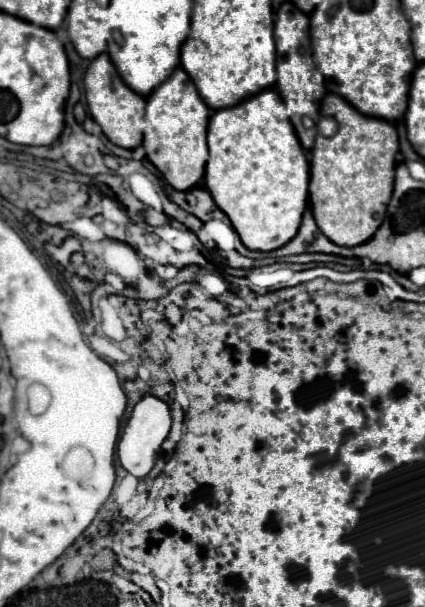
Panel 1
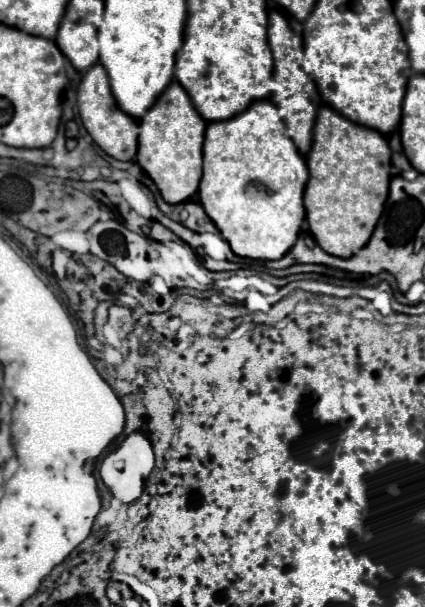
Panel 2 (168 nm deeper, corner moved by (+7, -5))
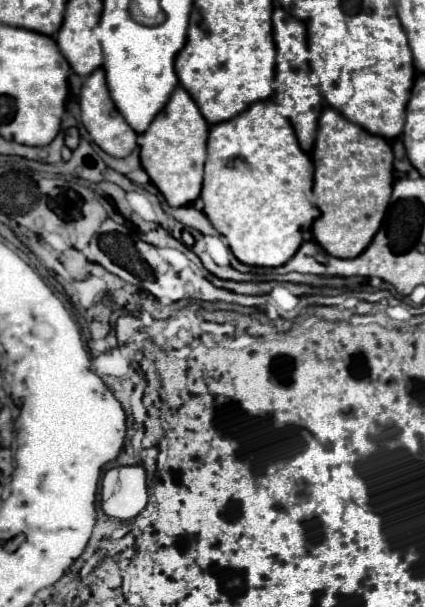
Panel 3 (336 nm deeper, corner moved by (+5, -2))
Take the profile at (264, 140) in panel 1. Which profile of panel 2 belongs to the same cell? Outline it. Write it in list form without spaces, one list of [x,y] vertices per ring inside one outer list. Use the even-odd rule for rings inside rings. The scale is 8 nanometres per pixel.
[[[254,101],[246,111],[234,115],[232,119],[208,123],[204,139],[204,175],[200,181],[198,195],[206,215],[214,221],[214,225],[220,229],[220,233],[224,235],[224,239],[230,243],[232,251],[238,257],[262,259],[262,261],[280,259],[294,245],[306,215],[302,203],[306,181],[308,181],[306,161],[296,151],[278,115],[278,109],[270,101]],[[256,183],[270,189],[268,191],[258,189]]]

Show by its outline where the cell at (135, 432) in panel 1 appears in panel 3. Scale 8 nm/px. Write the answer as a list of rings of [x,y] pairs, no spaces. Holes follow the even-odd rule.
[[[140,466],[110,468],[102,478],[102,510],[118,522],[134,520],[148,502],[146,472]]]

